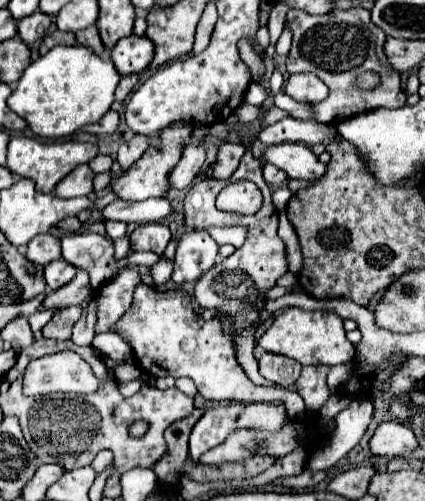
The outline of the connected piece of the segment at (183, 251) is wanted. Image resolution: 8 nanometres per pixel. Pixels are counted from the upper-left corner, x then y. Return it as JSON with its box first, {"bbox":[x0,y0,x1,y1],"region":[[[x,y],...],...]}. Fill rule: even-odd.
{"bbox":[171,230,219,284],"region":[[[191,230],[179,238],[175,252],[175,270],[171,280],[177,284],[195,282],[215,264],[219,246],[205,230]]]}

